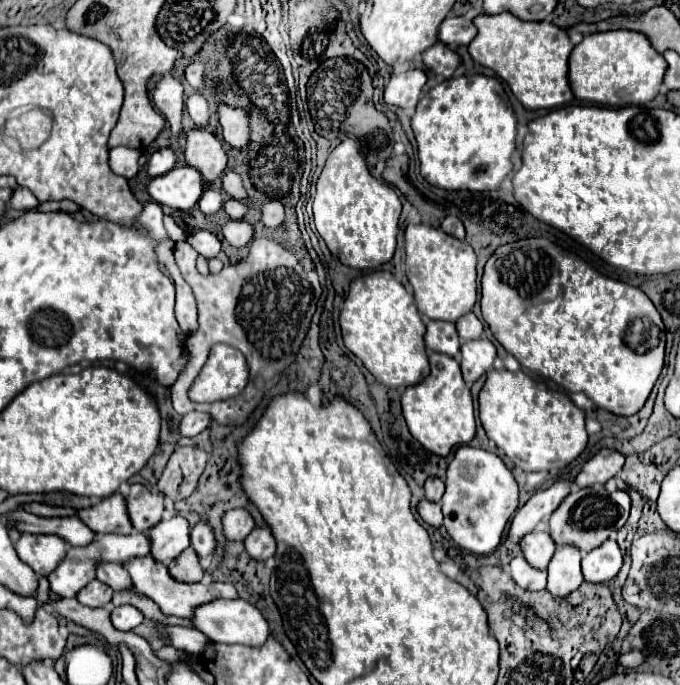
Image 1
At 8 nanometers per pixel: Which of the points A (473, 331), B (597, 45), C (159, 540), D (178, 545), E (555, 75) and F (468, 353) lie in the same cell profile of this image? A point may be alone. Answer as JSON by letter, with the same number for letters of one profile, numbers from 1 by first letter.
{"A":1,"B":2,"C":3,"D":3,"E":4,"F":5}

